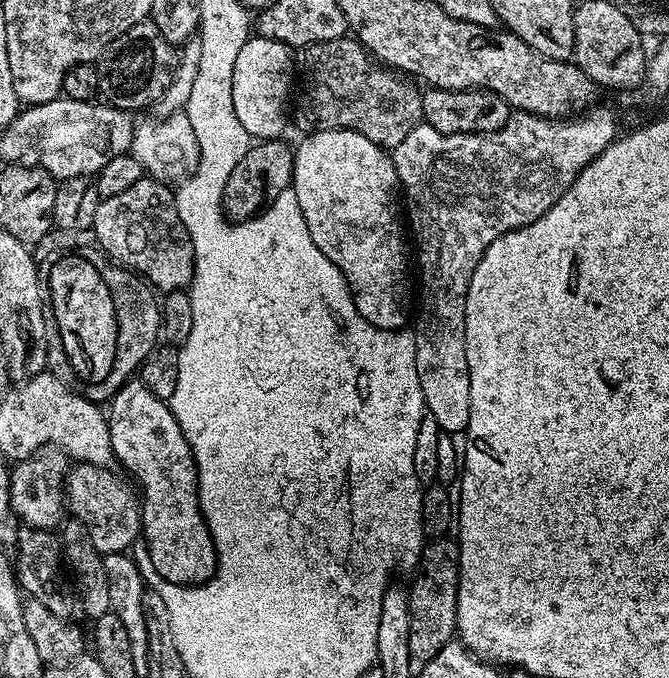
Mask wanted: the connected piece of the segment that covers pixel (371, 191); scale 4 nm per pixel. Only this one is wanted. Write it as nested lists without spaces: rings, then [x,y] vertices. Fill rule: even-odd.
[[[349,128],[322,130],[305,135],[303,139],[304,141],[292,152],[290,192],[296,197],[296,206],[302,210],[302,218],[306,218],[306,226],[310,230],[310,238],[314,238],[314,246],[318,246],[318,250],[322,250],[322,254],[326,254],[326,258],[330,258],[330,262],[338,266],[338,270],[346,278],[354,306],[358,314],[366,318],[366,322],[387,332],[403,329],[407,325],[404,323],[407,320],[409,323],[410,320],[410,244],[406,239],[401,209],[400,212],[396,209],[397,193],[396,196],[392,193],[394,190],[397,191],[398,181],[391,155],[374,142],[370,142],[370,138]]]

